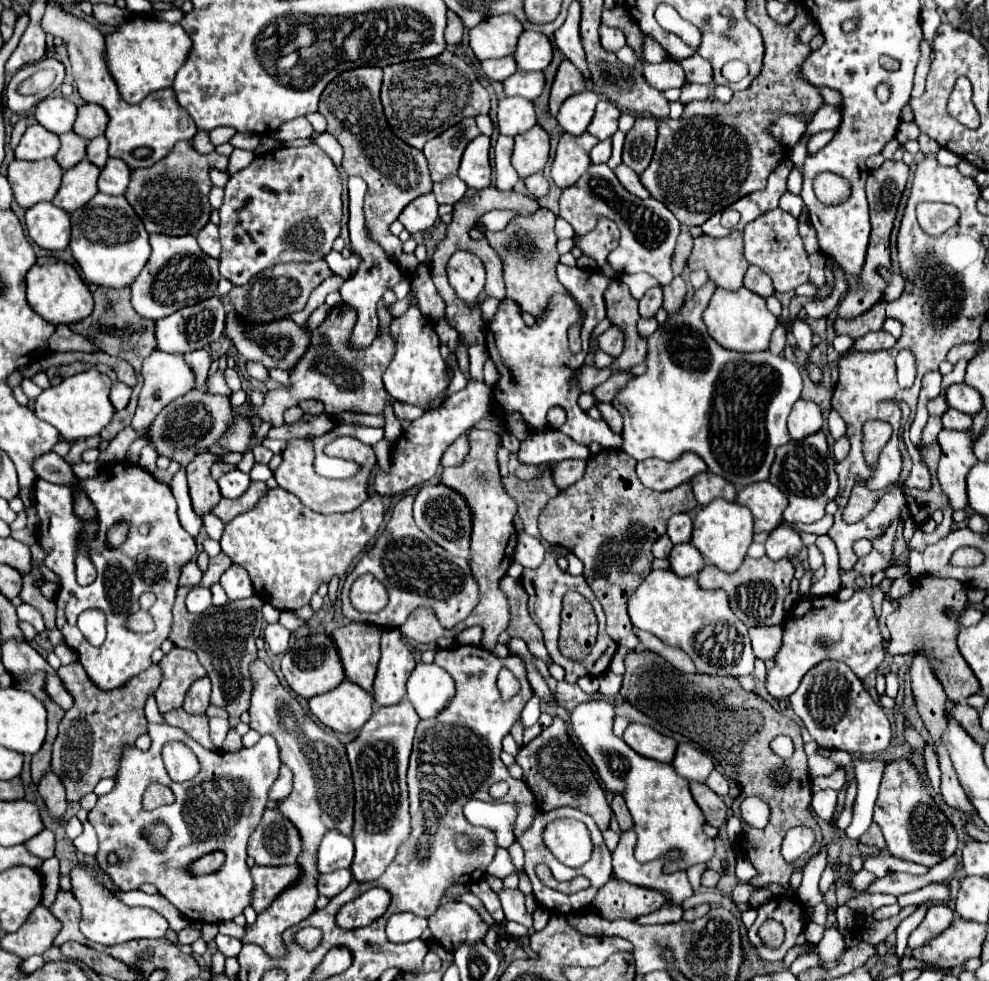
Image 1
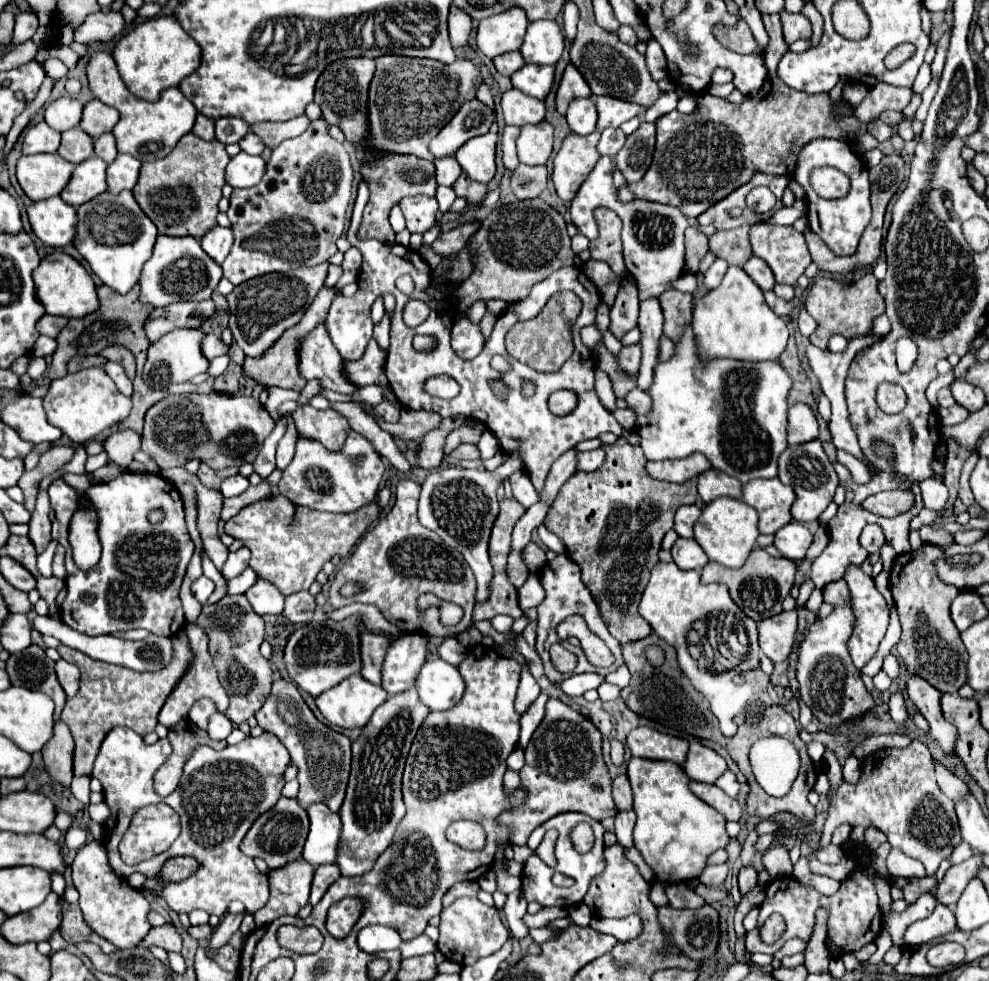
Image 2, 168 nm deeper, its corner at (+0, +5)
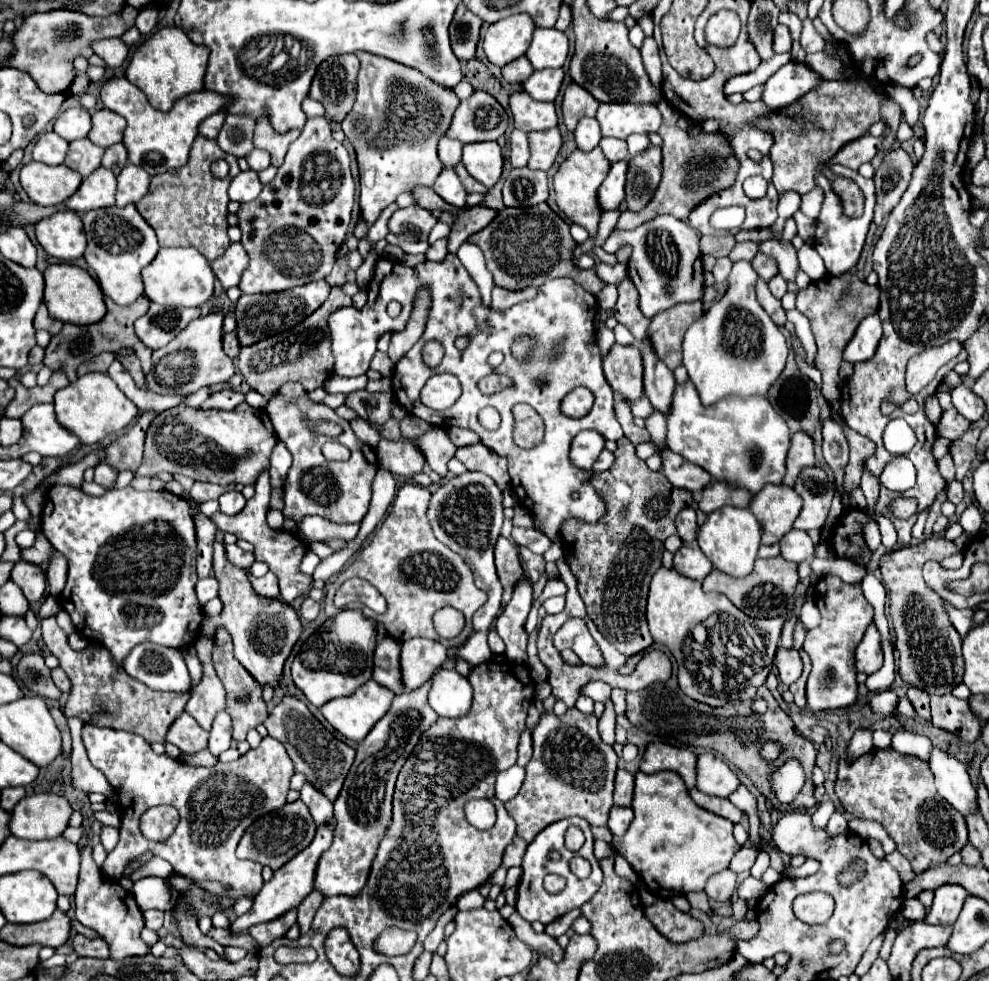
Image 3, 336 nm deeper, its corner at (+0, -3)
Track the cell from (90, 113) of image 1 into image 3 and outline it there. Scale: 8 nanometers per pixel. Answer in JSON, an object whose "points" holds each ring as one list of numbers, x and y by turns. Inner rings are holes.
{"points":[[102,109,92,115,92,131,90,131,88,139,94,145,110,147,110,145,116,145,122,141,124,129,126,129,126,119,122,115]]}

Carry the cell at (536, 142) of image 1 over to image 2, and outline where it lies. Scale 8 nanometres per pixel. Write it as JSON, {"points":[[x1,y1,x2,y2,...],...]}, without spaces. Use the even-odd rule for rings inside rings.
{"points":[[546,121,538,125,524,125,516,145,520,163,544,165,552,153,552,125]]}

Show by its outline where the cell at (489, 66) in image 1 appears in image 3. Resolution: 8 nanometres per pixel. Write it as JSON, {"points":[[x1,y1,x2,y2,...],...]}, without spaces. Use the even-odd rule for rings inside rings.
{"points":[[524,55,520,59,508,63,506,67,502,67,502,75,508,83,522,83,522,81,526,81,526,77,530,77,532,71,534,69,532,69,530,61]]}

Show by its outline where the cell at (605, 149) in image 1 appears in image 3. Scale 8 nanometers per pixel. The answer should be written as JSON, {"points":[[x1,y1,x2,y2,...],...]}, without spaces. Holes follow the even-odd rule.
{"points":[[604,137,604,139,600,141,600,149,604,151,604,155,606,155,606,159,608,159,610,163,628,159,628,147,626,147,626,141,618,141,618,139]]}

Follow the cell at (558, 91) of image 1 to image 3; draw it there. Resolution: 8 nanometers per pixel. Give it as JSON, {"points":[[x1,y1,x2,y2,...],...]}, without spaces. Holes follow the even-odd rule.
{"points":[[570,83,566,87,562,101,562,117,568,131,574,131,582,117,594,117,596,109,598,109,598,101,586,89,582,89,576,83]]}

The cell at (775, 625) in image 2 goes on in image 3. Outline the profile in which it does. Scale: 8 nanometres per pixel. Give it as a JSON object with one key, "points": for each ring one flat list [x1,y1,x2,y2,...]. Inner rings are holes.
{"points":[[778,647,776,667,778,667,780,681,786,683,786,685,792,685,802,675,802,659,800,659,798,651,794,651,794,649,788,651,788,649]]}

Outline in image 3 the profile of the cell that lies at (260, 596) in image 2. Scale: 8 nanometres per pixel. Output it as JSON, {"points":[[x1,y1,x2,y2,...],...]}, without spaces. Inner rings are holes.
{"points":[[246,569,246,575,254,587,254,591,258,595,270,595,270,597,278,597,280,595,280,589,278,589,278,579,272,571,268,571,264,577,252,577,250,569]]}

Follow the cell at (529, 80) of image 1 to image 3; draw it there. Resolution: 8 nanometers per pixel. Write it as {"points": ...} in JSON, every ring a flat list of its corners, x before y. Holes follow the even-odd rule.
{"points":[[542,69,534,71,522,83,522,89,538,101,554,101,560,91,562,79,564,79,564,69]]}

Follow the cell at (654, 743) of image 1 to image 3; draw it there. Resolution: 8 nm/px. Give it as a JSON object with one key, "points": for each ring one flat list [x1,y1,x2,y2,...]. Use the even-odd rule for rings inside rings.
{"points":[[650,743,640,761,642,773,674,771,678,773,688,789,696,787,696,753,684,747,674,747,666,743]]}

